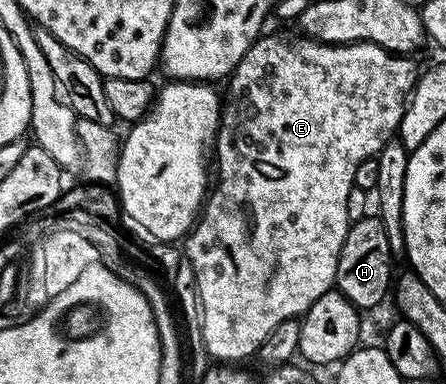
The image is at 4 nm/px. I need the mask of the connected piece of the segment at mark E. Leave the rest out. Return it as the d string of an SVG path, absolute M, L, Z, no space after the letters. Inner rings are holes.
M295 35L294 38L266 36L259 36L228 78L230 86L226 93L224 89L222 120L218 123L216 138L218 186L215 189L213 186L212 192L205 198L204 208L184 241L184 255L192 263L192 271L196 271L198 303L202 314L201 348L206 349L207 355L215 357L215 362L218 363L242 363L245 357L253 358L274 328L285 320L301 318L312 307L312 303L320 299L320 295L335 288L338 256L352 224L348 217L348 195L354 188L356 167L360 167L364 159L377 158L381 149L389 141L395 140L398 124L419 74L409 56L390 53L384 47L373 45L371 41L357 41L351 45L325 45L323 41L314 41L311 37L301 35Z

